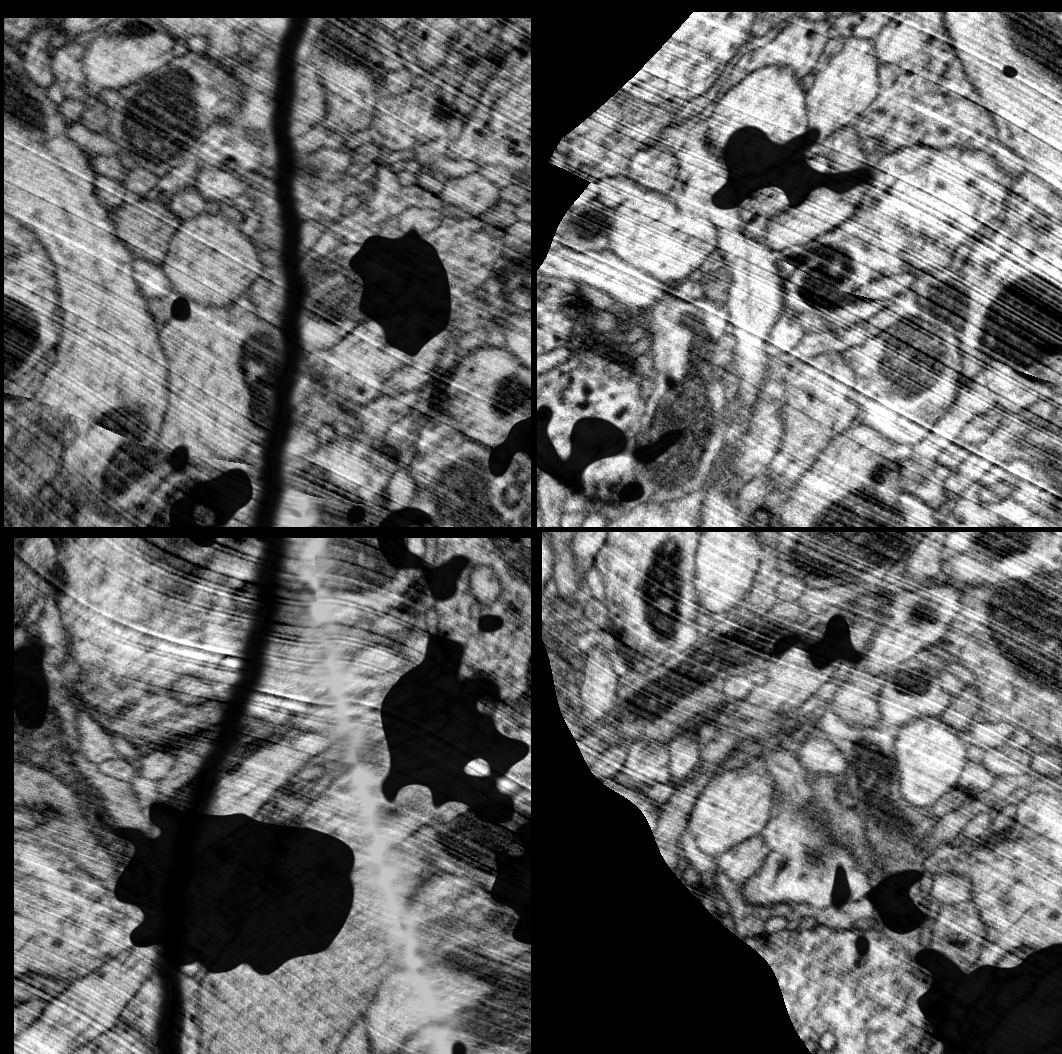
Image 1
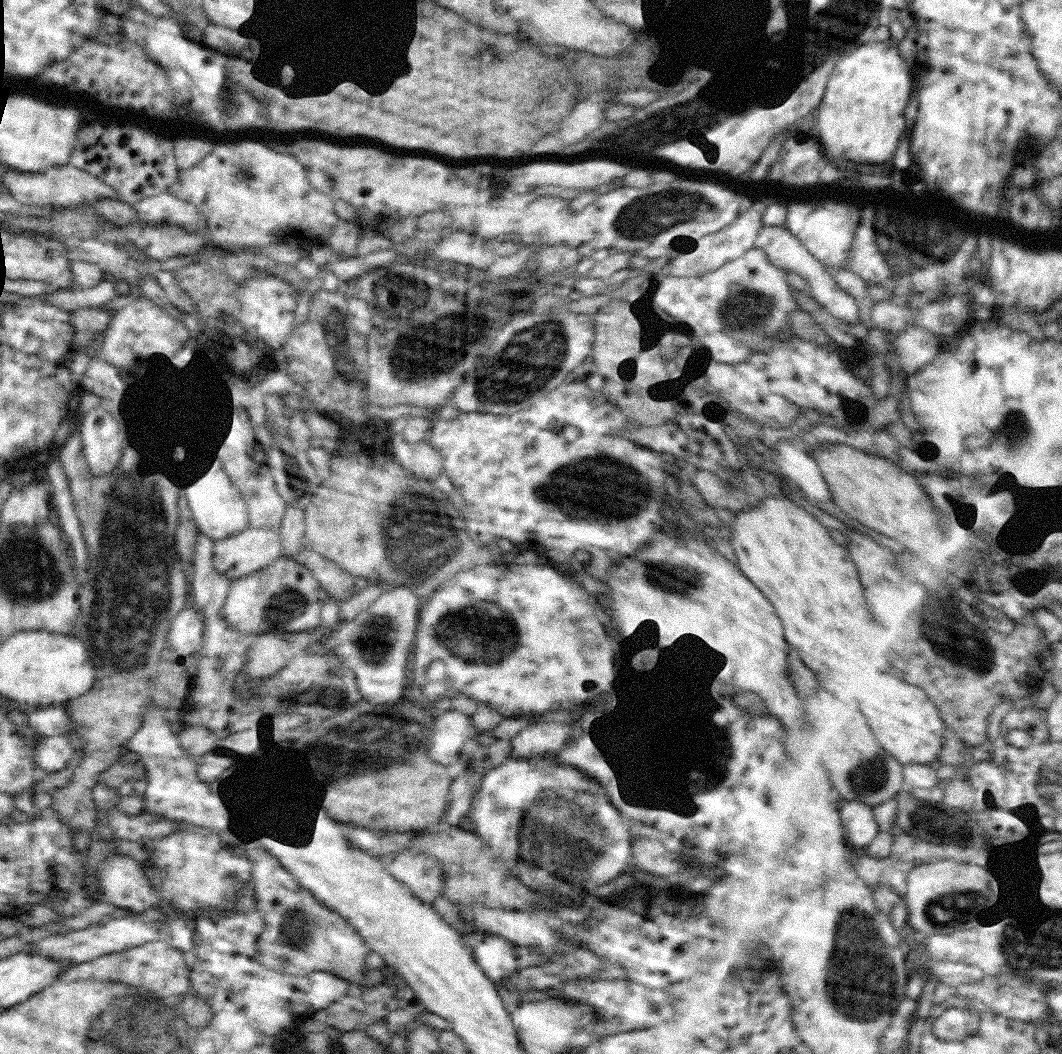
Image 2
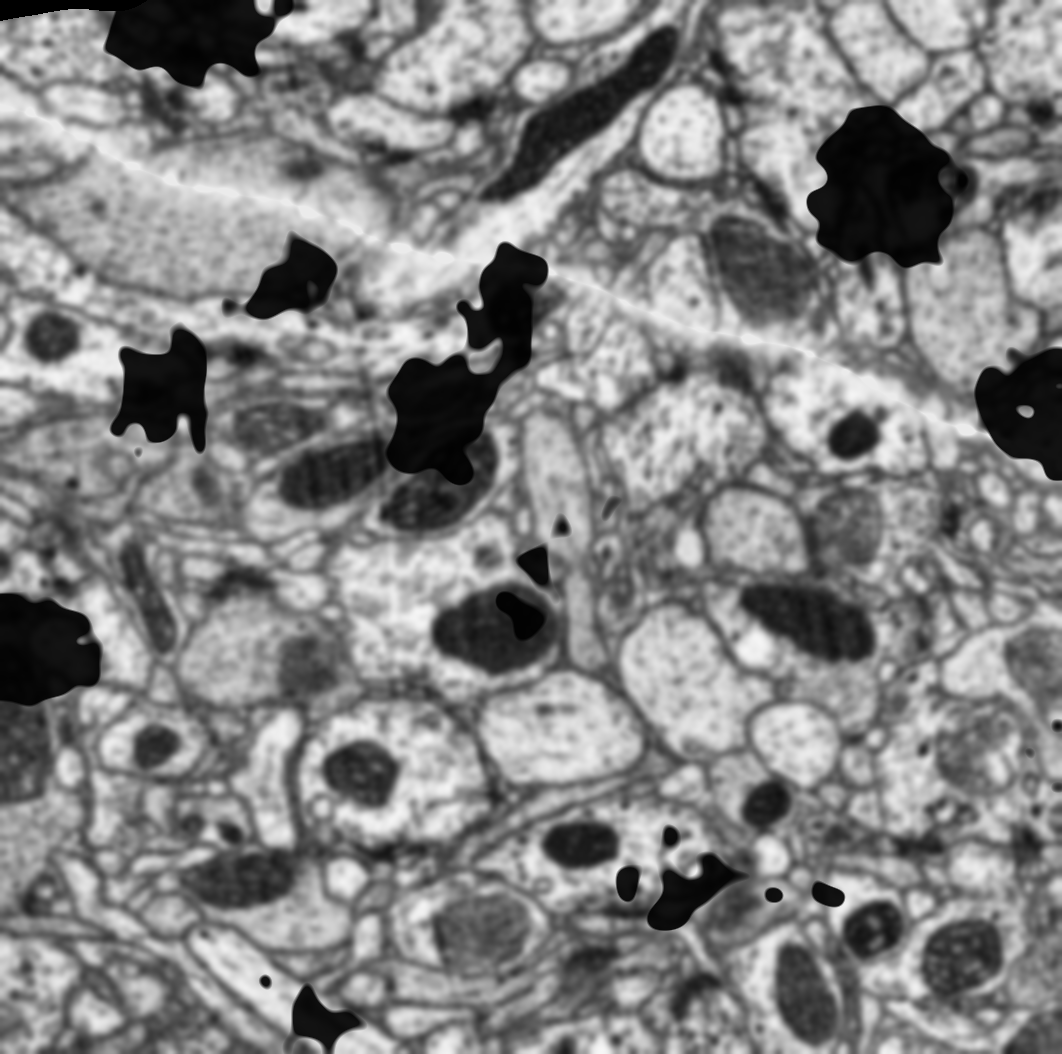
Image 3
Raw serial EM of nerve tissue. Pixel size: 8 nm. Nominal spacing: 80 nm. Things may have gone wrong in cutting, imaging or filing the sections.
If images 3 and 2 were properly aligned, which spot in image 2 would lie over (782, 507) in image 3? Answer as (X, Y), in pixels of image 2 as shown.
(923, 495)

